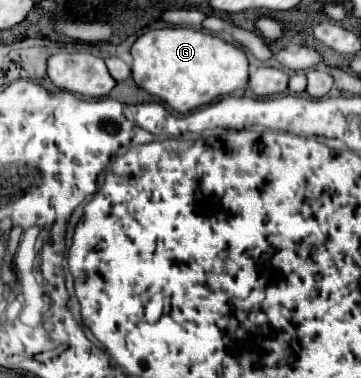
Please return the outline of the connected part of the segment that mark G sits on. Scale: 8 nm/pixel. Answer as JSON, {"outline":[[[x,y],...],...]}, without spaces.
{"outline":[[[188,27],[150,29],[136,39],[130,53],[134,83],[170,105],[176,113],[194,111],[248,83],[248,61],[244,51],[206,31]]]}

